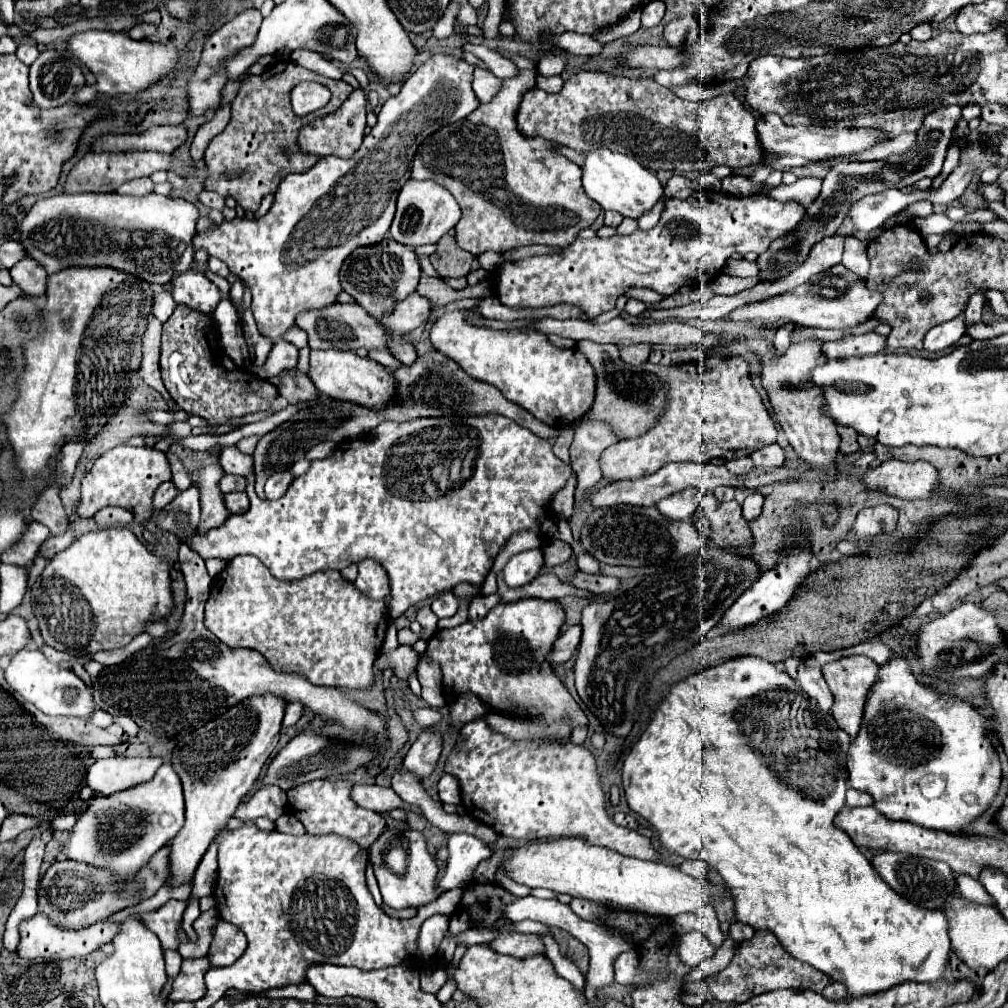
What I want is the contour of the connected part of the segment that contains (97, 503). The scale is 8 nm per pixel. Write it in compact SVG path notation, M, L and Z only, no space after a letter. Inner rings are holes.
M128 443L118 445L114 449L108 449L100 459L96 459L94 467L84 475L80 487L80 501L76 505L76 515L88 519L94 517L100 509L114 505L134 513L134 517L144 519L144 523L148 523L154 513L152 497L160 487L160 483L170 479L172 471L164 451L150 447L134 447Z

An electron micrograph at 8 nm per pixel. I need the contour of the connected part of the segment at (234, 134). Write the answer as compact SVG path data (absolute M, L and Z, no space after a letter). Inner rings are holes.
M292 61L288 63L274 63L264 69L262 75L250 75L236 99L232 101L232 119L226 125L226 129L216 135L204 155L204 161L208 165L208 177L204 187L210 191L220 193L222 197L232 195L236 203L244 211L256 211L260 207L260 201L268 193L276 193L280 181L290 173L306 173L316 161L316 155L306 155L298 147L298 131L302 125L312 123L314 119L334 113L352 93L354 89L346 81L334 81L326 79L322 75L316 75ZM300 81L316 81L322 85L328 85L332 99L328 107L322 107L314 113L308 113L306 117L298 117L290 107L290 93ZM226 171L238 171L240 177L228 179Z

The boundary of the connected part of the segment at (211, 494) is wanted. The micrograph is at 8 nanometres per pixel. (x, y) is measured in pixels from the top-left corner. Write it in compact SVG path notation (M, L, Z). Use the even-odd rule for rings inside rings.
M208 465L208 467L200 469L198 489L200 489L202 515L200 515L198 531L202 531L202 533L206 533L212 527L218 527L228 517L228 511L224 507L224 493L218 487L222 475L224 475L224 471L220 469L220 465Z

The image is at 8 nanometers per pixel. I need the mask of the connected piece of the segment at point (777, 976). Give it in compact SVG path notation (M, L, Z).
M756 931L750 941L742 941L736 947L732 963L718 973L716 999L718 1001L748 1001L754 995L774 991L774 989L810 989L822 993L830 979L810 965L802 965L790 953L782 949L778 939L770 931Z

